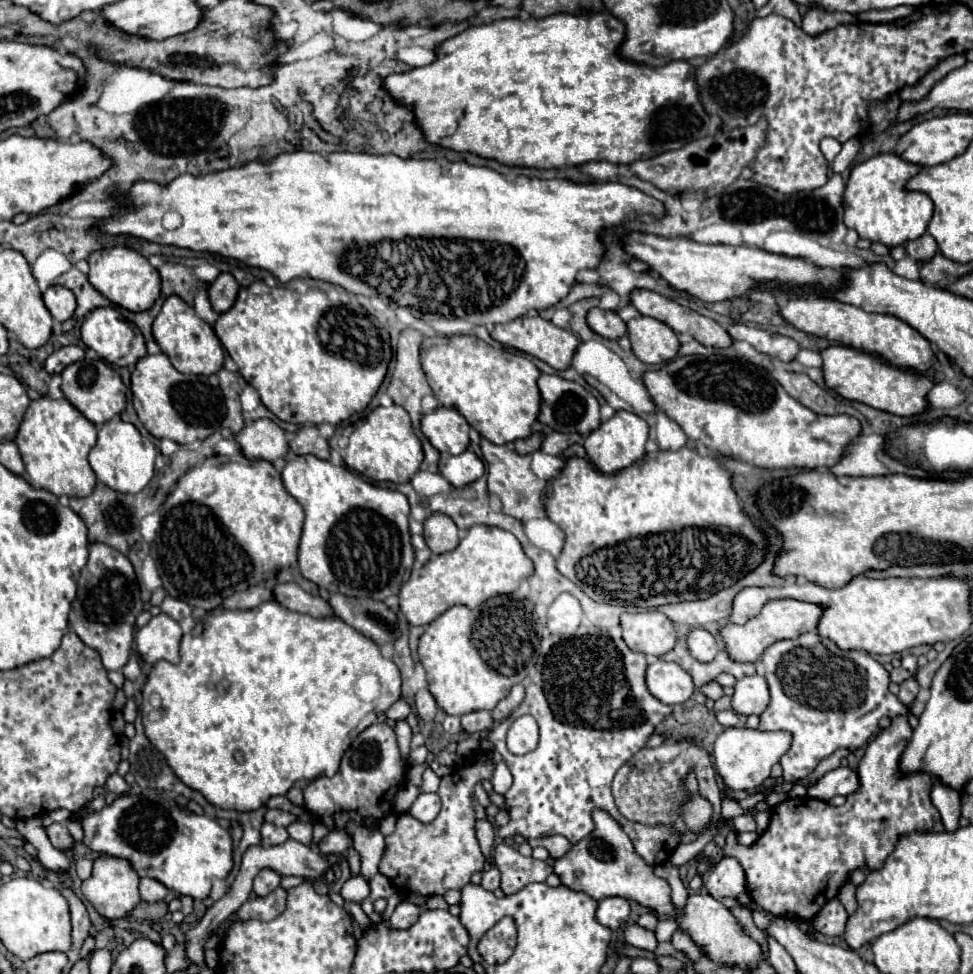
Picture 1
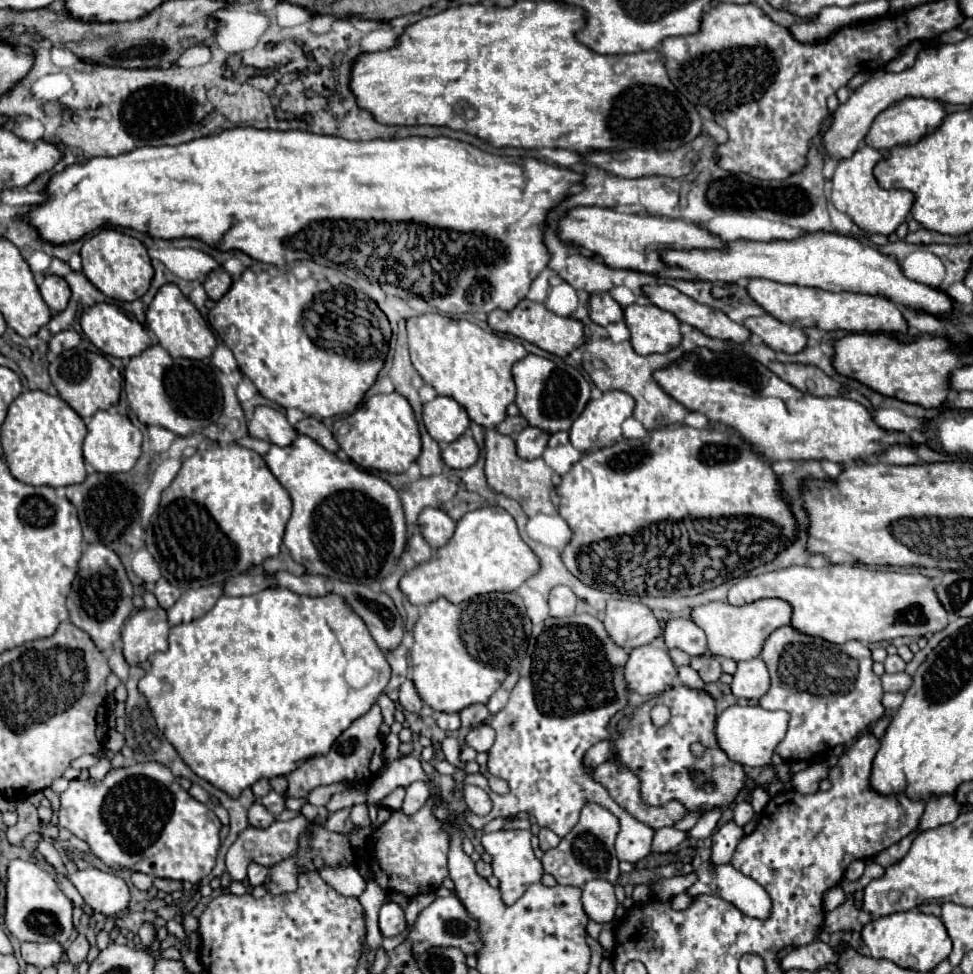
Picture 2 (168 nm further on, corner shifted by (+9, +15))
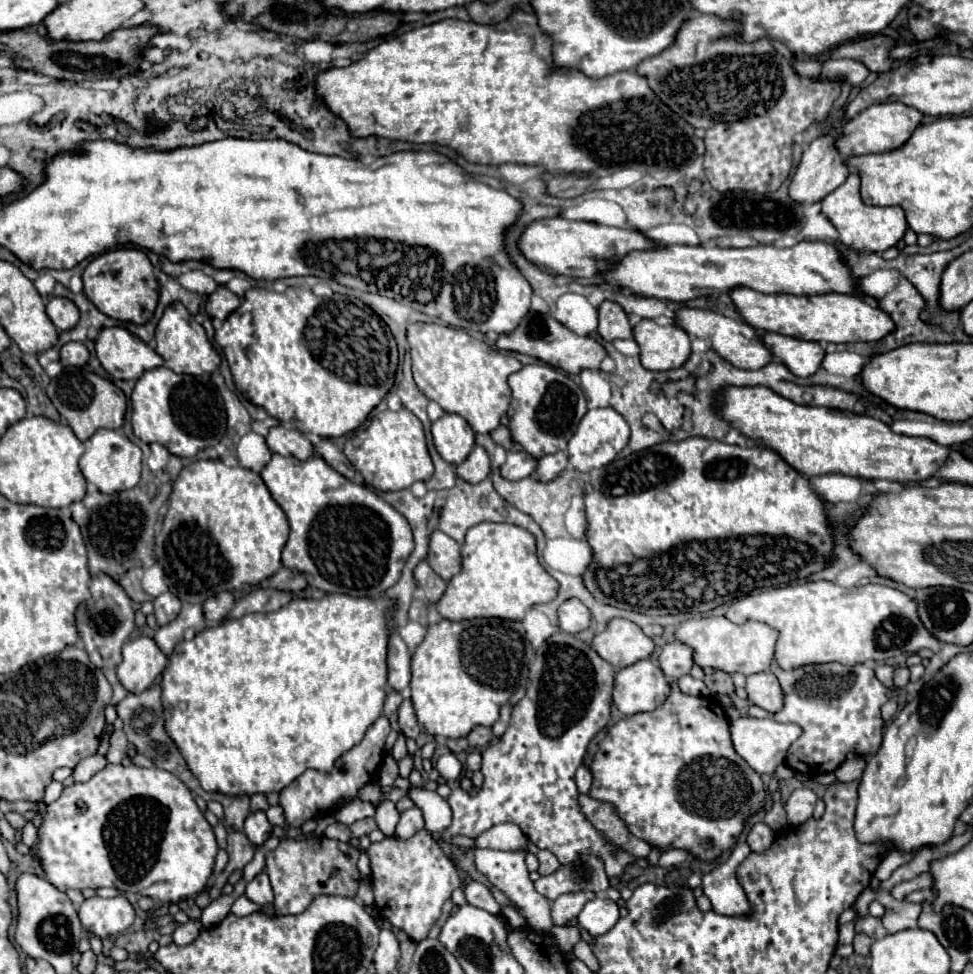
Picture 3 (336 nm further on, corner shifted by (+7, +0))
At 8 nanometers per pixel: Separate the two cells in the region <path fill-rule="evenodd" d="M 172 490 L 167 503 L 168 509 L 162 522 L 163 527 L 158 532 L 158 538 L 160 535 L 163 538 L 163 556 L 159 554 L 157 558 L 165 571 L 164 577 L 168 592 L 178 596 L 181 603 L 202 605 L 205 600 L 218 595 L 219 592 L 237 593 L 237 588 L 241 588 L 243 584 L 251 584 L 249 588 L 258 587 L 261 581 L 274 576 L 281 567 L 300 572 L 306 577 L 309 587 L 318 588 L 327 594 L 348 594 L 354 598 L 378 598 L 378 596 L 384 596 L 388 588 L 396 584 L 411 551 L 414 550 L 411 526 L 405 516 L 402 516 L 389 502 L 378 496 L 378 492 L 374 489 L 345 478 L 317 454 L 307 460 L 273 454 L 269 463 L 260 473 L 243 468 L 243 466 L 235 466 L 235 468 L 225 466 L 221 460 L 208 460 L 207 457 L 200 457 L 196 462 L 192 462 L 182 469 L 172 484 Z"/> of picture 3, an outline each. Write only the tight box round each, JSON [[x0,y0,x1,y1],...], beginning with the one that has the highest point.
[[260,454,414,598],[157,457,290,605]]

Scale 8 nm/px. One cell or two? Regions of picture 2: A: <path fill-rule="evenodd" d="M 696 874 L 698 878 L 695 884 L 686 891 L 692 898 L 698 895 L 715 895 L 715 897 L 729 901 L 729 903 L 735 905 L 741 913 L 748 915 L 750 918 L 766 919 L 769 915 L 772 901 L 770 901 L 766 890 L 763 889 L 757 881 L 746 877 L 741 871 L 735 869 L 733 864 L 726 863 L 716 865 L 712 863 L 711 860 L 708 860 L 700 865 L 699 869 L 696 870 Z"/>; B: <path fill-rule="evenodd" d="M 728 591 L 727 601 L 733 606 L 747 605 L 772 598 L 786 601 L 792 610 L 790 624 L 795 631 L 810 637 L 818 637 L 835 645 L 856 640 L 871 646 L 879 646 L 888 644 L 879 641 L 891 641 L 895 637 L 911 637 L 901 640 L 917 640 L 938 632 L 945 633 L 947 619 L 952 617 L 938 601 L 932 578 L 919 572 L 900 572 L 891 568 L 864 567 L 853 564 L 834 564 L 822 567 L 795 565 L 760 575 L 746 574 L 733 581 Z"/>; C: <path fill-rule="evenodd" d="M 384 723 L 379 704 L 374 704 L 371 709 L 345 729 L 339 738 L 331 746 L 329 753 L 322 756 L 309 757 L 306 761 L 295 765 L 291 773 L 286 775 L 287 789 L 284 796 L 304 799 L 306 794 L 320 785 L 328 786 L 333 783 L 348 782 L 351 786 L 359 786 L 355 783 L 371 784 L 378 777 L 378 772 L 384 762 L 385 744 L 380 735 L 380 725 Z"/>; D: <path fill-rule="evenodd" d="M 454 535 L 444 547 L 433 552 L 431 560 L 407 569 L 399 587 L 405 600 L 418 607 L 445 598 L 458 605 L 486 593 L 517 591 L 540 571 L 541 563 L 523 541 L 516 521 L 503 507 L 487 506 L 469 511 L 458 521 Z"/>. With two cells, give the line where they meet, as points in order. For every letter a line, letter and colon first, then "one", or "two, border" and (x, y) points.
A: one
B: one
C: one
D: one

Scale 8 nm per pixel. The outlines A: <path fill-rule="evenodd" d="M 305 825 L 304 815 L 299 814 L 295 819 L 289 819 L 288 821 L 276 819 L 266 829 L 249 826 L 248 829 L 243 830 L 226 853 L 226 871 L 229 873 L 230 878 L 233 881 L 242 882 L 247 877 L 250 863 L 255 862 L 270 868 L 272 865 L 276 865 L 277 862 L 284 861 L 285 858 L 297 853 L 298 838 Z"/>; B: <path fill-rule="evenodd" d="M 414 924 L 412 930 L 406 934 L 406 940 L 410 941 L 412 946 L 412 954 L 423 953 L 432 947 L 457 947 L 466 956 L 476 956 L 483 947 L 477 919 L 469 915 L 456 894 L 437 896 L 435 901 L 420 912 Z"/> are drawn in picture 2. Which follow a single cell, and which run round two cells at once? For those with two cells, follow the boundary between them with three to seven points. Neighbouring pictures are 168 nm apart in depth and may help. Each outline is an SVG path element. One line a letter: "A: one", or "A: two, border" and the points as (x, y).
A: one
B: one

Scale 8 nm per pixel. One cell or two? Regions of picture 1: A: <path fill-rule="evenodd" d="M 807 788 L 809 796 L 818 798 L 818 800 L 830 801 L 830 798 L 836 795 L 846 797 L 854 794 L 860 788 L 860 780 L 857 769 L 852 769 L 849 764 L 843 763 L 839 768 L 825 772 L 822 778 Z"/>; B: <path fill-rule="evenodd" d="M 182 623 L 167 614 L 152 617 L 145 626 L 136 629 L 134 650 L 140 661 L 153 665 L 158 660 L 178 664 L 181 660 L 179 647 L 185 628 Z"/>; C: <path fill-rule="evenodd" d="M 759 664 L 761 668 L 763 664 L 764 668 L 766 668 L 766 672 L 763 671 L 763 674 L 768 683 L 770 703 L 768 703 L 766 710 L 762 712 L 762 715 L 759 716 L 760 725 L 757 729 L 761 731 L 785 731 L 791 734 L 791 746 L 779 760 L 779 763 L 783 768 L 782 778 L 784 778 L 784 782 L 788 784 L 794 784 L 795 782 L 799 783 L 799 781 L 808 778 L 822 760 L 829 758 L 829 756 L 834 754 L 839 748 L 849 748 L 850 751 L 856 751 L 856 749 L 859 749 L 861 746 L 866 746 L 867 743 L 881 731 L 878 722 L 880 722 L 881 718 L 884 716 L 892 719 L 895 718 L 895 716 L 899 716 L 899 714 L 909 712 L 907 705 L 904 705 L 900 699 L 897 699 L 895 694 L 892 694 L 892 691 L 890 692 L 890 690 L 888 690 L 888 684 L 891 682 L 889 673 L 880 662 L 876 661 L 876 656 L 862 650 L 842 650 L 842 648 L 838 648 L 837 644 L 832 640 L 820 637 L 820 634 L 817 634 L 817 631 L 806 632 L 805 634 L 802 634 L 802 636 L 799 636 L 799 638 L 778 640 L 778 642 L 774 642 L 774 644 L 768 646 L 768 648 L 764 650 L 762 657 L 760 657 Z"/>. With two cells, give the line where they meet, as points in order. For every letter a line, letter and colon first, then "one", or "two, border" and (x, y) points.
A: one
B: one
C: one

